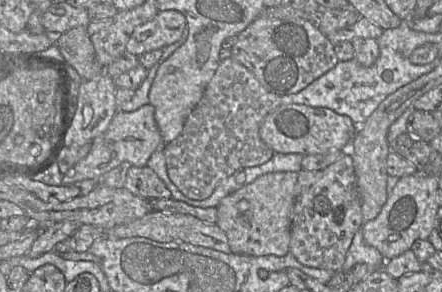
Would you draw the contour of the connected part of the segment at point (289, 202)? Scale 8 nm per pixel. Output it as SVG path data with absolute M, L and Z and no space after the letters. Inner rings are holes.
M296 172L264 174L219 202L216 224L226 234L231 253L250 256L285 256L290 253L297 180Z

